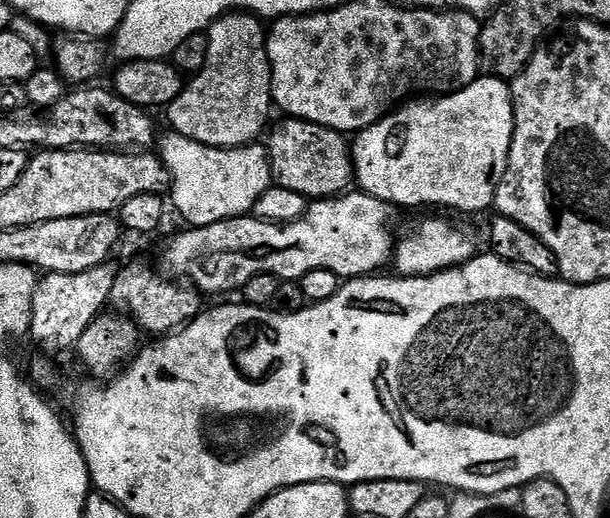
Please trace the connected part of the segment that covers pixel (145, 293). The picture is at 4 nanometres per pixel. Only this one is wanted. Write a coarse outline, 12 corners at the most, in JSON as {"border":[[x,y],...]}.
{"border":[[123,266],[110,303],[165,337],[203,314],[197,290]]}

